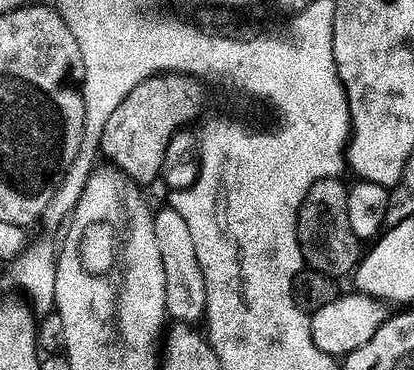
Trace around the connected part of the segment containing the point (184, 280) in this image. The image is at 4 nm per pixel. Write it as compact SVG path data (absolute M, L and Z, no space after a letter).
M164 207L154 216L154 236L158 251L162 255L162 267L166 271L166 307L173 322L195 326L208 315L208 296L206 295L206 275L202 275L202 263L198 263L198 251L190 236L186 219L171 207Z

